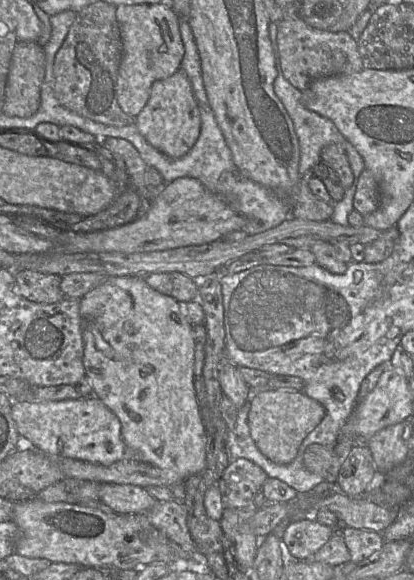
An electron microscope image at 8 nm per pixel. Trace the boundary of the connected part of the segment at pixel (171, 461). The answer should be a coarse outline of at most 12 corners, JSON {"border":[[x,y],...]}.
{"border":[[142,276],[80,299],[83,364],[132,457],[206,467],[193,326]]}

